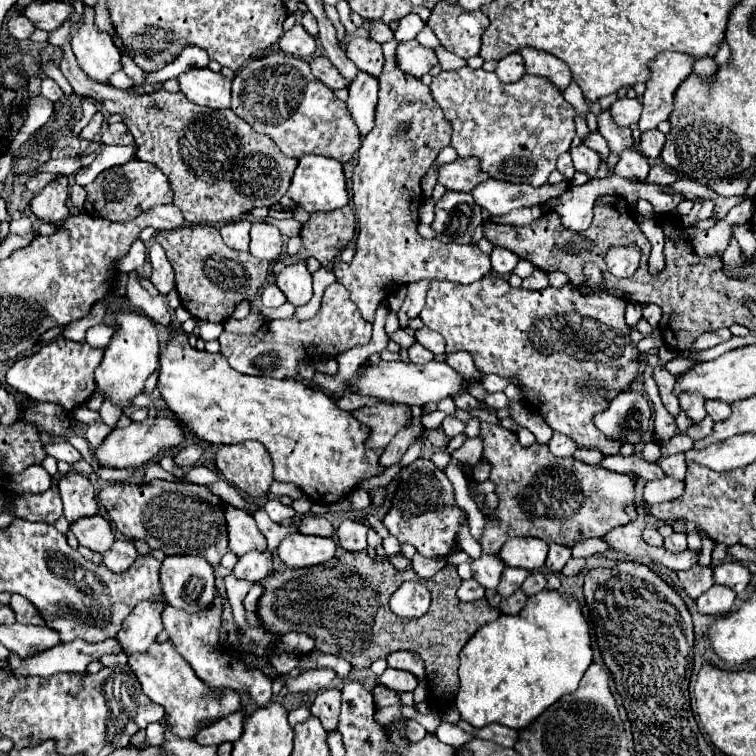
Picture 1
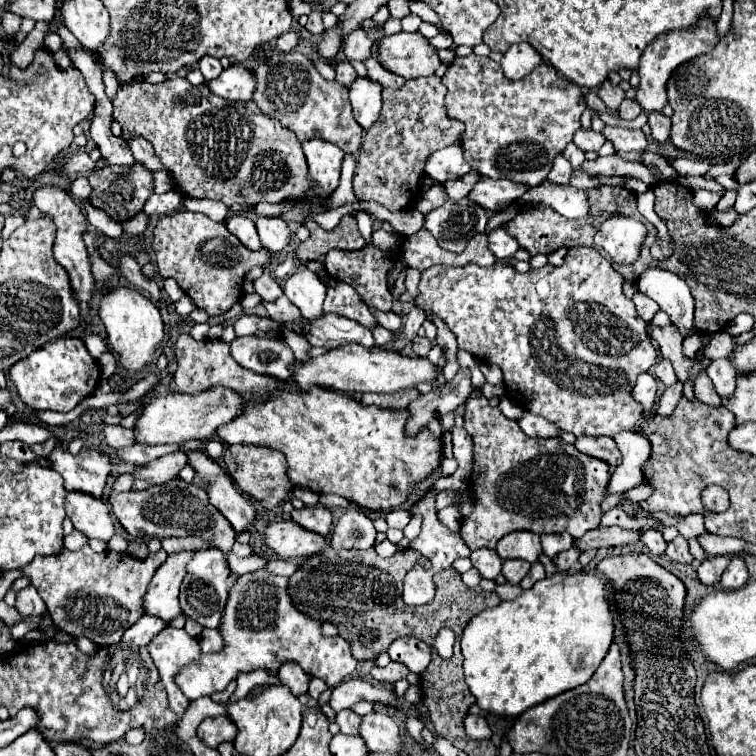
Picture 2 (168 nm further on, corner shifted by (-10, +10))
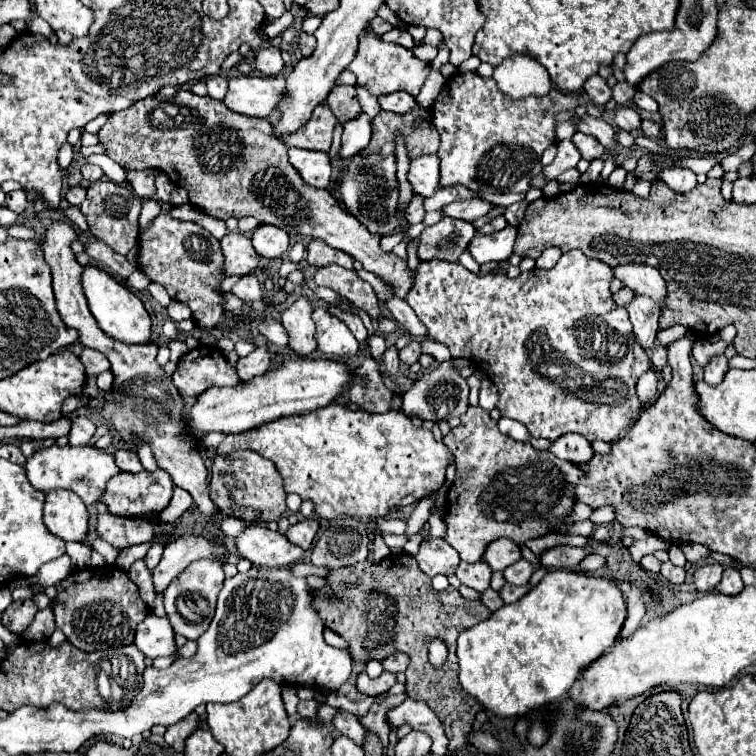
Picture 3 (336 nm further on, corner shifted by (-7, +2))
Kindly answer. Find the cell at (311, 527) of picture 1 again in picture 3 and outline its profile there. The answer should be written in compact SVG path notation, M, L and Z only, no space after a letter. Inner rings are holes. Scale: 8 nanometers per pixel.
M303 518L301 522L289 526L287 538L289 538L289 542L295 542L303 550L309 550L317 530L319 530L319 520L317 518Z

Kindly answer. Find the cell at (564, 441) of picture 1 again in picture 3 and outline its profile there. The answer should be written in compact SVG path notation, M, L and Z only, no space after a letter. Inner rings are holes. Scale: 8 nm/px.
M501 418L499 420L499 430L519 442L529 442L531 440L531 434L527 430L527 426L523 426L521 422L515 422L511 418Z

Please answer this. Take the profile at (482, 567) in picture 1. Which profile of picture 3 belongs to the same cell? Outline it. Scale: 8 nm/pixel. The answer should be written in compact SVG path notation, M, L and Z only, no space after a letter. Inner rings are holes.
M479 560L479 562L475 562L475 564L461 562L459 568L457 568L457 578L459 578L465 586L483 592L483 590L489 588L491 568L489 568L487 562L483 562L483 560Z

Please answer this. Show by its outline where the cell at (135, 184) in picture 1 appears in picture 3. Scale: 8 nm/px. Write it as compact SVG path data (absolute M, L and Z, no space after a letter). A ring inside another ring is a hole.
M97 180L87 188L87 198L79 206L83 216L87 218L87 224L91 228L91 234L105 242L109 248L113 248L117 254L127 254L135 244L139 236L139 212L141 212L141 200L131 194L121 184L115 184L111 180Z

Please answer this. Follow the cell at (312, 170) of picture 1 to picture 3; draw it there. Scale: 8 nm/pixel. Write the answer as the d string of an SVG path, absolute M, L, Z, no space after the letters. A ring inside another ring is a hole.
M289 148L289 160L299 170L301 178L315 186L327 188L331 180L331 160L327 152L313 152L303 148Z

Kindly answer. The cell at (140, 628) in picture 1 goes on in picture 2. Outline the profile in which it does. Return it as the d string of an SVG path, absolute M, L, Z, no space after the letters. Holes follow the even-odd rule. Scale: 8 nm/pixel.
M180 550L168 554L166 562L156 570L148 586L144 598L146 614L154 614L170 622L174 616L182 612L178 604L178 592L180 592L182 578L186 576L186 566L192 560L192 554L194 554L192 550Z

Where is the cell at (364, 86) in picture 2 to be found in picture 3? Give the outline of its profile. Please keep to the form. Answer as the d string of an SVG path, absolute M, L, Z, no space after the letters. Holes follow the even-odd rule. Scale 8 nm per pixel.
M361 112L357 118L343 124L341 156L351 158L369 144L369 138L371 138L371 118L365 112Z

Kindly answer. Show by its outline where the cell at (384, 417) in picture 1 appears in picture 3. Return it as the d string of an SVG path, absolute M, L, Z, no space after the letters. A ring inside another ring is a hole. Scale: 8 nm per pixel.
M373 358L365 360L355 374L363 374L363 378L367 380L365 386L363 384L353 384L349 390L349 398L353 404L357 404L361 410L365 408L367 412L387 412L391 410L391 402L393 402L393 392L389 388L383 386L381 374L379 374L379 366Z

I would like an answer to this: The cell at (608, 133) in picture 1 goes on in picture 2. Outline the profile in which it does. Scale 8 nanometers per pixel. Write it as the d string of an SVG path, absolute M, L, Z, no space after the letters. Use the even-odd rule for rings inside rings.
M604 80L598 90L598 96L610 110L616 110L620 106L620 102L624 100L624 90L620 86L614 86L610 80Z

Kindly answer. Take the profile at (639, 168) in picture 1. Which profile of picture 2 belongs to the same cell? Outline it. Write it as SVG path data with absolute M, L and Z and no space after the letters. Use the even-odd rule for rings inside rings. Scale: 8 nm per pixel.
M604 126L602 134L606 140L614 144L616 152L644 152L646 148L646 136L642 130L630 130L630 128L620 128L620 126Z

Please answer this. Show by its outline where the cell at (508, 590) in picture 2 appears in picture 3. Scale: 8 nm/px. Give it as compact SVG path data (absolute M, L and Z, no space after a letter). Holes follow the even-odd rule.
M487 588L483 594L481 594L481 602L489 608L489 610L499 610L501 606L505 606L505 602L503 602L503 598L501 598L501 594L499 592L495 592L493 588Z

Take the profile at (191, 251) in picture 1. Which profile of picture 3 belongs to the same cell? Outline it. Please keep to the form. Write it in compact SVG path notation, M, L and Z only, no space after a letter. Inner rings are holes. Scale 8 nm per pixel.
M159 214L151 222L151 226L145 232L141 232L139 242L139 264L143 272L153 282L161 284L173 300L179 300L191 308L193 320L197 324L197 330L201 332L203 342L211 346L217 344L215 326L219 326L223 318L223 294L219 292L219 284L225 280L223 252L219 240L195 222L181 222L171 218L169 214Z

